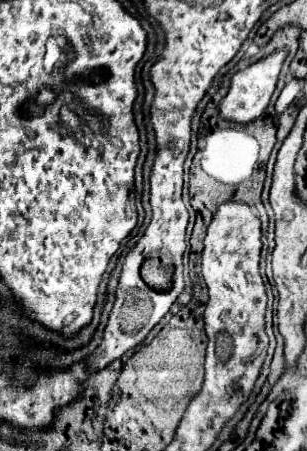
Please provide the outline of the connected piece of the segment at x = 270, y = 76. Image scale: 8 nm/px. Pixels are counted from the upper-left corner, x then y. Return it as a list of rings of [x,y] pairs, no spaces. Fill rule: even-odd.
[[[280,48],[280,50],[274,50],[272,54],[268,54],[266,58],[250,64],[248,68],[236,72],[230,80],[228,94],[218,104],[220,118],[228,120],[228,122],[236,122],[236,124],[250,124],[258,116],[262,116],[270,98],[272,98],[272,94],[274,94],[274,90],[276,90],[278,76],[280,76],[280,70],[282,70],[282,64],[284,64],[286,56],[288,56],[286,48]]]

